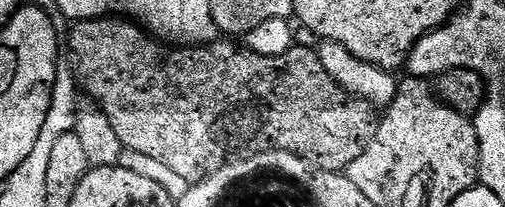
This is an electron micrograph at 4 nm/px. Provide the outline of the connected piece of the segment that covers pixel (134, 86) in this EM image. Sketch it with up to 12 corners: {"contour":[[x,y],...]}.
{"contour":[[73,24],[123,148],[191,185],[283,151],[345,172],[374,104],[313,47]]}

